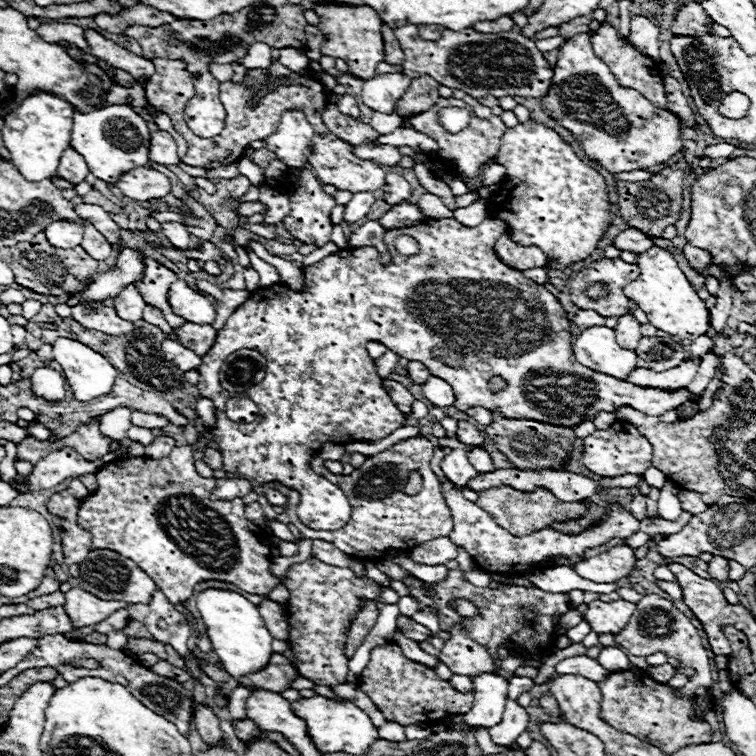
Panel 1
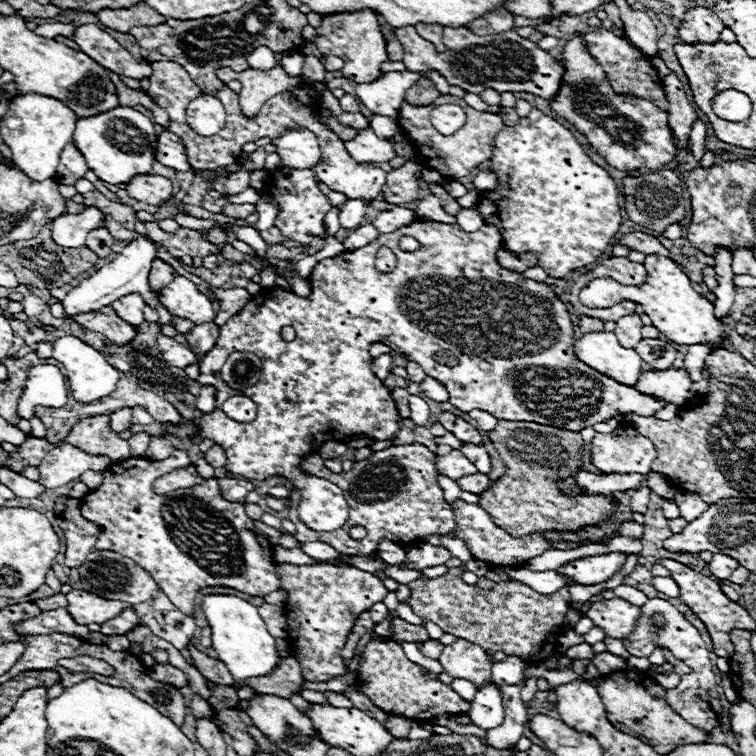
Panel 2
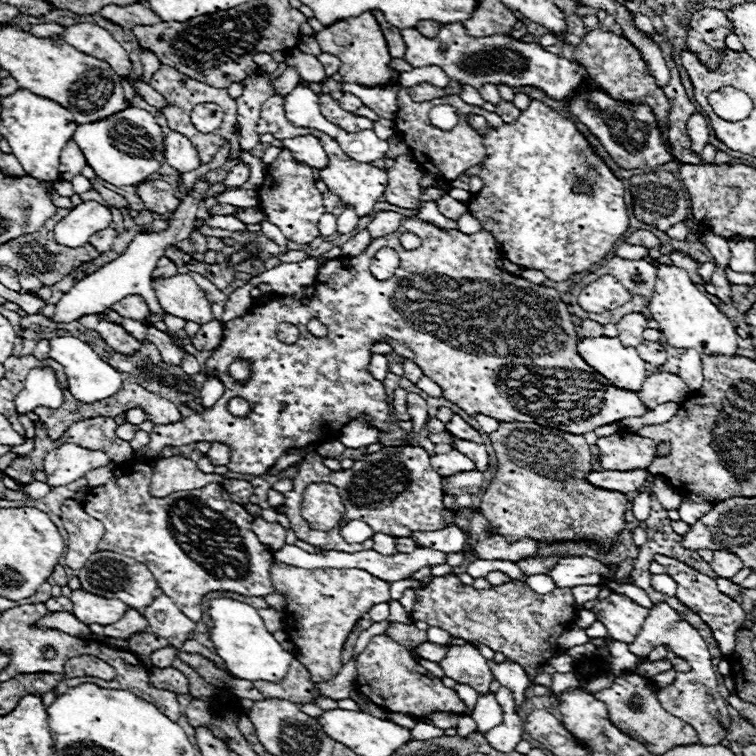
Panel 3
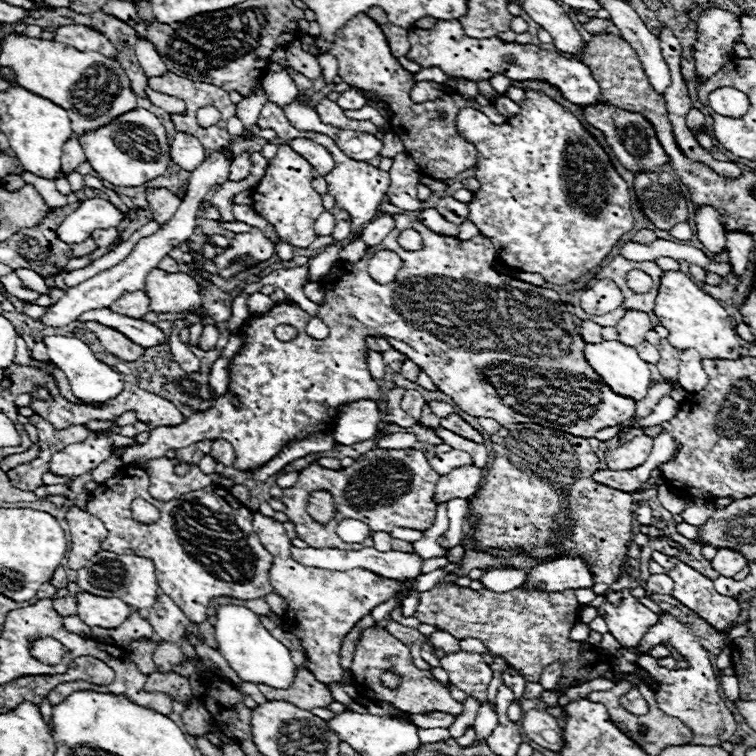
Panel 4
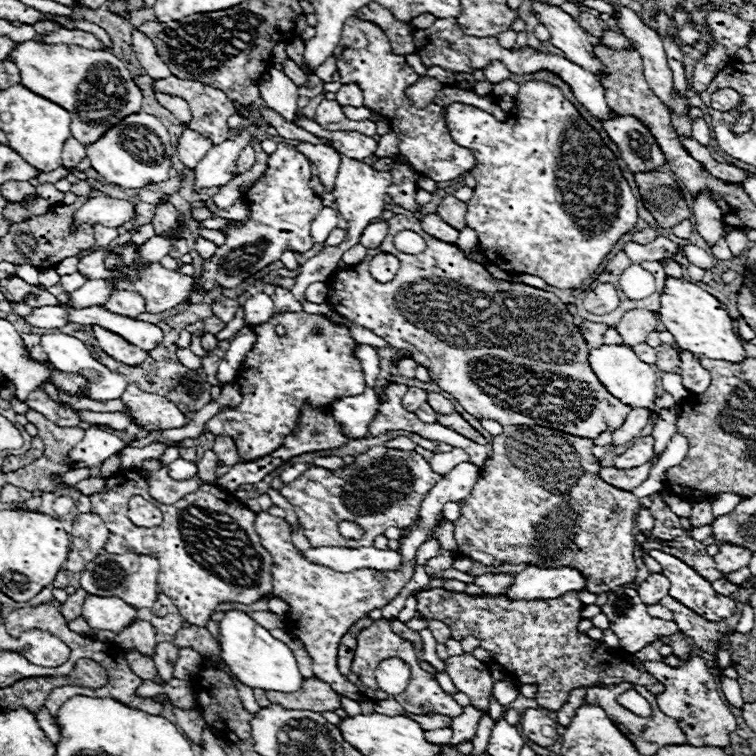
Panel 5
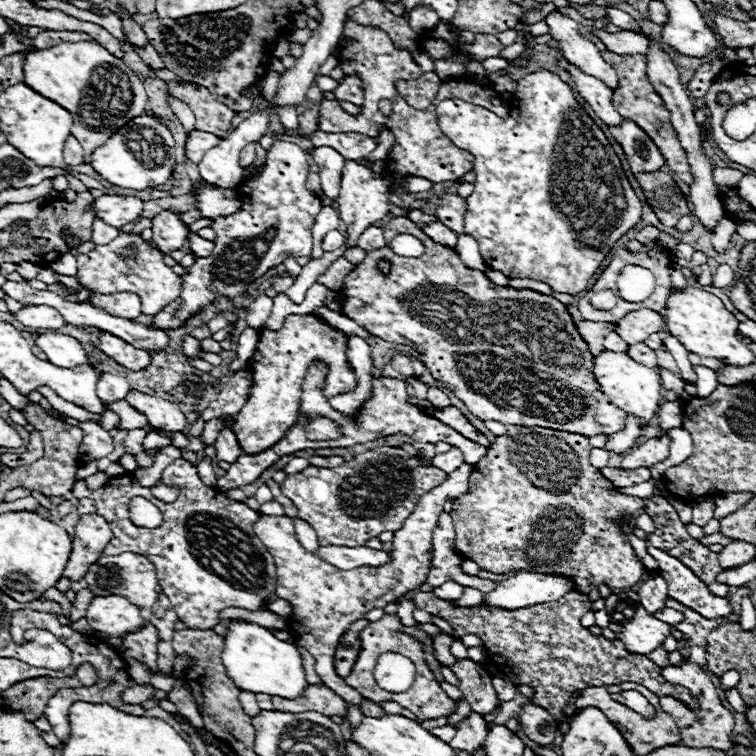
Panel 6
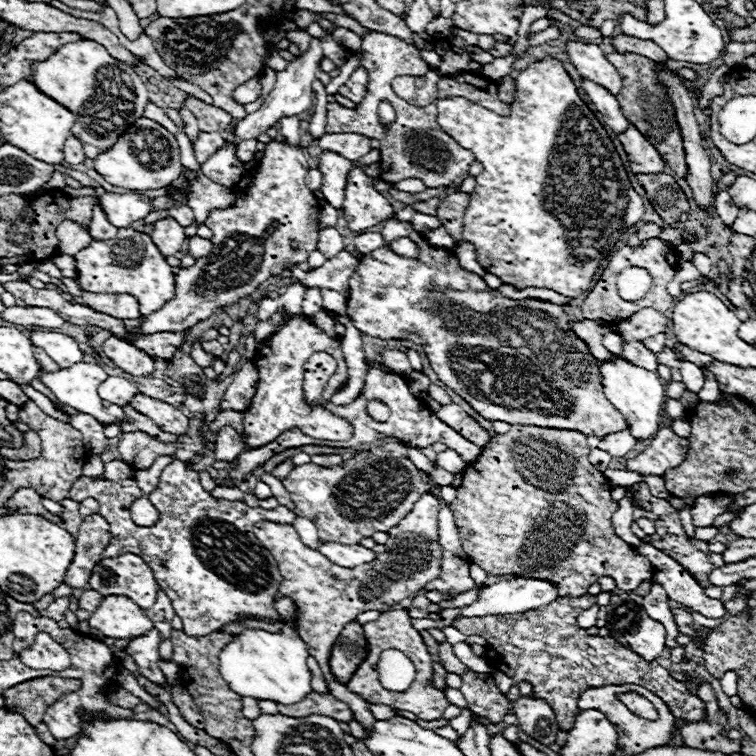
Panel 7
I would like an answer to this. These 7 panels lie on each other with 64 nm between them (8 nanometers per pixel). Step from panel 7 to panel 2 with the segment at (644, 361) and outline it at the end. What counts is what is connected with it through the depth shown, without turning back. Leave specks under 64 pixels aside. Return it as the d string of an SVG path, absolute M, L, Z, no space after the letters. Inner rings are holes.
M642 338L634 350L654 370L668 370L678 356L676 344L670 344L666 340L658 340L658 338Z

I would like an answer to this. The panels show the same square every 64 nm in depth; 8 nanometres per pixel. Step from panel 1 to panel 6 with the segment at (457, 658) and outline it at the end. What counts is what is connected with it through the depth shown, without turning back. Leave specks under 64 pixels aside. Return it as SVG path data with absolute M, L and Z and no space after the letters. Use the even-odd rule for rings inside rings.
M460 658L460 660L456 660L456 664L450 666L450 670L460 680L458 688L462 690L462 694L466 696L466 700L470 702L474 712L484 716L500 704L500 700L492 688L492 676L486 670L480 670L480 666L474 660Z

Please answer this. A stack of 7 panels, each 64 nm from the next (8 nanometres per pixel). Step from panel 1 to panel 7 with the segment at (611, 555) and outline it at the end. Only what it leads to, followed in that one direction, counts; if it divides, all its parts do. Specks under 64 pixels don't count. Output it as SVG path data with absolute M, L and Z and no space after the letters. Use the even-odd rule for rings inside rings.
M512 576L508 580L502 580L498 584L492 584L488 588L482 588L480 594L478 594L478 600L466 608L448 608L444 610L440 616L442 620L440 622L434 622L434 620L418 620L418 618L412 618L412 626L416 626L416 630L428 630L428 628L444 628L444 626L450 626L452 620L456 616L488 616L488 614L518 614L518 612L526 612L526 610L534 610L538 606L544 606L544 604L550 604L552 600L556 600L560 594L558 594L558 588L552 586L550 582L544 582L540 578L520 578L520 576Z

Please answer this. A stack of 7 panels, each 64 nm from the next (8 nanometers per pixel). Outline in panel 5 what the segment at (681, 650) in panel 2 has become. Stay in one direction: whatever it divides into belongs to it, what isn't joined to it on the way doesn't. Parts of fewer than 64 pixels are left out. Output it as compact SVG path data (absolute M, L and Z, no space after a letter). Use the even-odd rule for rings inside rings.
M690 650L686 665L682 668L672 668L662 662L652 662L644 660L644 668L664 684L664 692L658 694L658 708L664 710L670 718L676 718L676 722L682 726L688 744L692 746L728 746L730 744L730 734L736 730L736 718L732 716L730 708L722 702L718 686L716 686L716 676L710 672L706 660L702 654Z

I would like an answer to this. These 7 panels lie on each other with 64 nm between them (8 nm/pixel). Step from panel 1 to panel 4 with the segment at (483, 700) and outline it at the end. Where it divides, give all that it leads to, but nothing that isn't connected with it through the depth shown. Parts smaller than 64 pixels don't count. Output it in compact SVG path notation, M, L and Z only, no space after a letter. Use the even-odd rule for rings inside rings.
M490 702L480 704L478 716L476 716L476 720L474 720L476 736L478 736L478 738L488 738L496 724L498 724L498 714L496 714L496 710L492 708L492 704L490 704Z

